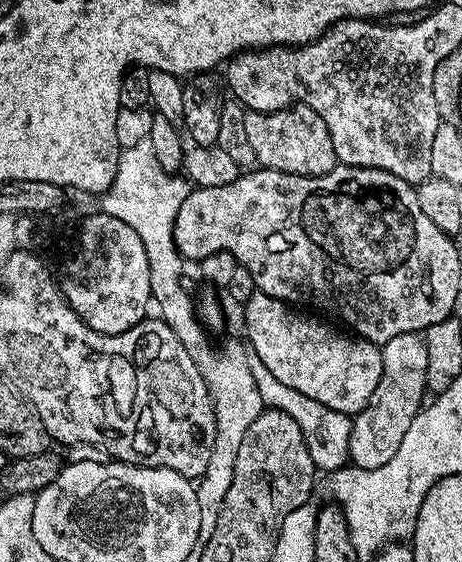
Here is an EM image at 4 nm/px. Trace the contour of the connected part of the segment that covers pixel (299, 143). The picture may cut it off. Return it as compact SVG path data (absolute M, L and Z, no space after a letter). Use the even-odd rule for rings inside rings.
M296 102L277 112L245 111L243 115L257 165L299 176L321 176L337 167L330 130L326 130L326 124L309 104Z

